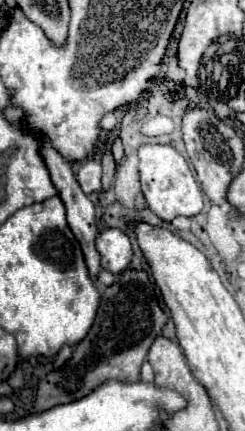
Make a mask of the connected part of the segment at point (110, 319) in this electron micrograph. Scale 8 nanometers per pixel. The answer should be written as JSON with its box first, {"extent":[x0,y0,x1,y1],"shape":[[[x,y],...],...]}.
{"extent":[32,270,168,414],"shape":[[[124,270],[120,276],[116,276],[116,282],[112,286],[102,290],[98,316],[86,338],[74,346],[72,358],[60,370],[50,372],[44,380],[40,380],[32,412],[38,414],[54,406],[80,400],[112,378],[124,382],[138,382],[140,366],[154,338],[162,332],[166,320],[168,318],[160,308],[152,278],[146,272]]]}

